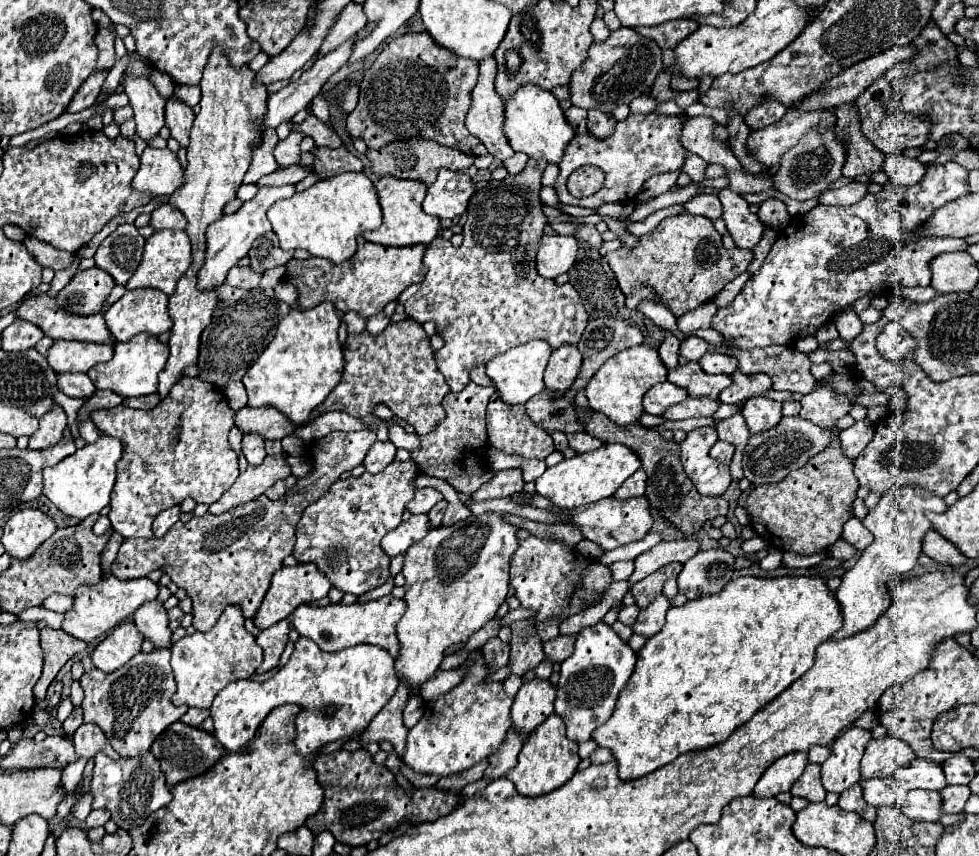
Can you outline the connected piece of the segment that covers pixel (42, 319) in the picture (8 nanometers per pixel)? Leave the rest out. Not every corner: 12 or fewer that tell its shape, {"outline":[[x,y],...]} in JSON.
{"outline":[[46,294],[24,298],[18,318],[50,338],[116,342],[102,314],[68,314]]}

